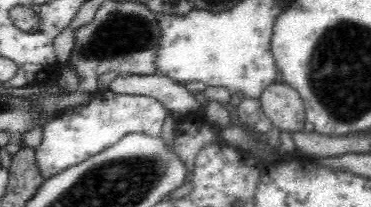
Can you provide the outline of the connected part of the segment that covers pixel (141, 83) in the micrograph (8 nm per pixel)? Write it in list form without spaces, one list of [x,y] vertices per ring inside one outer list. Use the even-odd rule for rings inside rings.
[[[158,73],[152,75],[119,75],[108,88],[122,95],[145,95],[159,101],[167,110],[183,115],[206,107],[206,103],[198,103],[182,84],[172,82]]]

